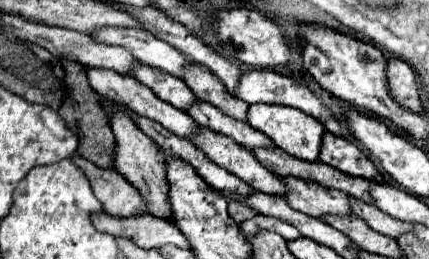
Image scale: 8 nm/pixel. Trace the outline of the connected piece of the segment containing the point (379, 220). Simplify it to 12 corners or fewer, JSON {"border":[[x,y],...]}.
{"border":[[351,197],[351,209],[373,231],[399,239],[411,223],[397,221],[375,205]]}

